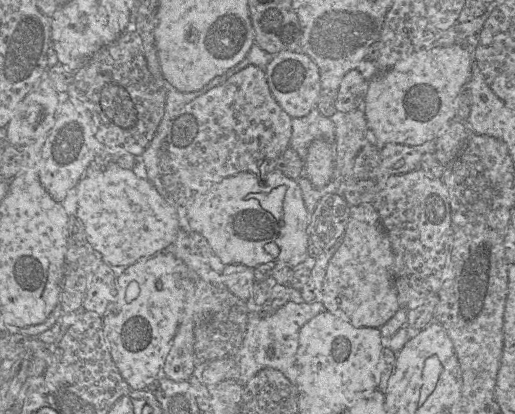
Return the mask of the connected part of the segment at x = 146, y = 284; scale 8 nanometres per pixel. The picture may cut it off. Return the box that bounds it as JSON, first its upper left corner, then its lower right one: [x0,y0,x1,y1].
[102,251,183,391]

